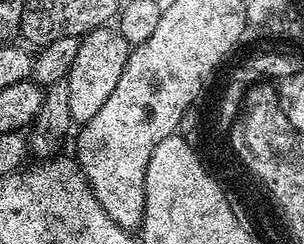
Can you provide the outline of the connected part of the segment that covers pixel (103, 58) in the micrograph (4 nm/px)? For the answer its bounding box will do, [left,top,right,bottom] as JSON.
[66,24,130,123]

